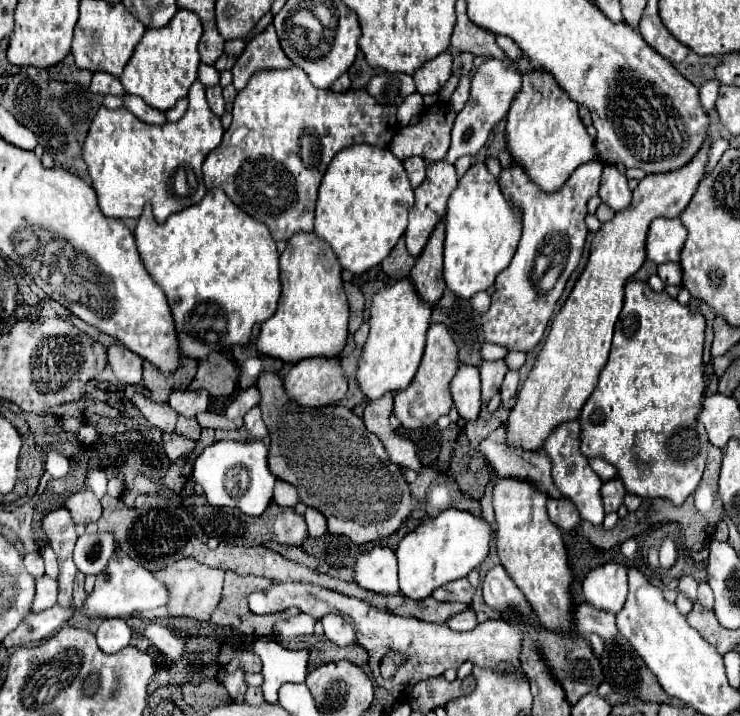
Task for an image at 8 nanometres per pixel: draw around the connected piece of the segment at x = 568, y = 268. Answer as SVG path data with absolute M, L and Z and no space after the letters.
M512 160L510 166L502 168L498 176L500 190L510 202L522 208L522 238L512 262L498 274L492 306L482 316L486 340L524 352L540 342L568 278L580 264L588 236L584 222L588 214L586 202L598 194L602 168L596 160L580 164L564 186L552 194L540 190L518 162Z

